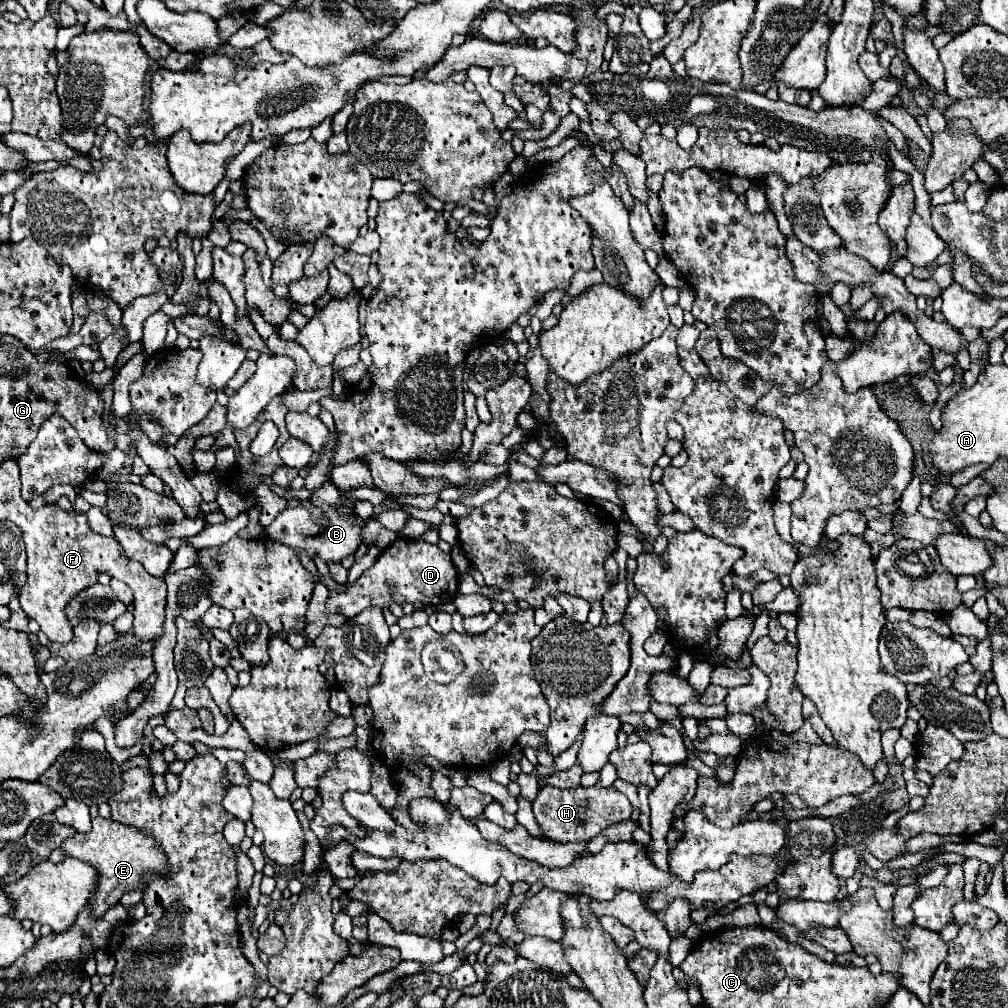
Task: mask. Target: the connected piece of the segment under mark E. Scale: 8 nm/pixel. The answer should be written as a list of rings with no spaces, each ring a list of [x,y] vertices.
[[[95,817],[91,819],[93,829],[89,833],[75,833],[71,839],[63,841],[61,849],[67,855],[75,855],[75,859],[81,859],[89,865],[93,865],[99,873],[97,891],[89,899],[91,905],[95,905],[95,913],[105,913],[109,907],[113,907],[125,893],[131,891],[143,891],[145,873],[151,871],[159,877],[167,877],[171,873],[171,865],[167,863],[167,855],[163,855],[163,849],[157,845],[155,837],[151,833],[145,833],[137,827],[117,823],[113,819]]]

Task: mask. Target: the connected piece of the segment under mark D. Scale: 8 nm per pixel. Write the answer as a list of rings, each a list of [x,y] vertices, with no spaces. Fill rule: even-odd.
[[[397,537],[395,543],[391,543],[387,549],[381,551],[379,559],[369,571],[365,571],[353,585],[347,585],[345,593],[331,591],[327,609],[331,609],[331,613],[343,613],[347,617],[353,617],[373,605],[385,609],[391,603],[403,605],[419,601],[423,605],[437,607],[455,599],[457,581],[459,573],[449,553],[443,553],[437,545],[431,545],[423,539]]]

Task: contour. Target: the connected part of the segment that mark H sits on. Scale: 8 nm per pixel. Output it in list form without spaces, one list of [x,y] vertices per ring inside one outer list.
[[[593,785],[587,789],[575,787],[567,791],[561,791],[557,787],[543,787],[533,803],[533,815],[547,839],[569,843],[569,841],[593,839],[605,827],[627,821],[631,817],[631,803],[623,793],[619,793],[613,787],[603,789],[601,785]]]

